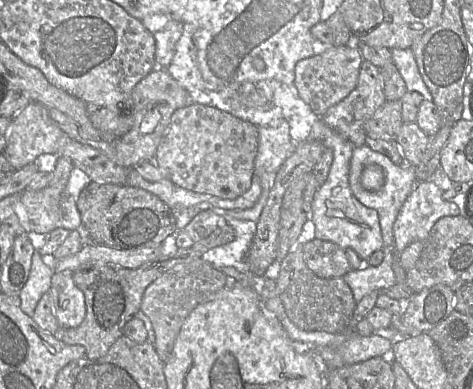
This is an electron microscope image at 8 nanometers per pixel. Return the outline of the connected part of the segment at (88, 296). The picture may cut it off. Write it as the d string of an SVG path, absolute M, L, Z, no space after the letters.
M228 224L217 228L208 237L187 248L178 250L165 257L158 257L139 268L124 268L107 263L87 263L72 273L76 286L85 297L86 314L83 322L76 328L60 329L58 337L68 345L81 345L85 348L85 357L96 360L105 356L110 347L124 335L124 327L141 310L141 303L147 287L163 273L173 267L188 263L212 248L233 241L235 231Z

